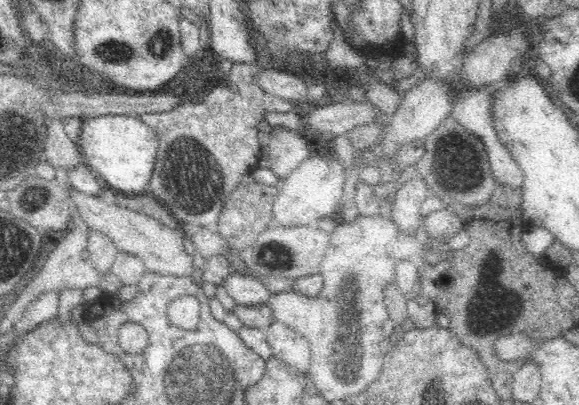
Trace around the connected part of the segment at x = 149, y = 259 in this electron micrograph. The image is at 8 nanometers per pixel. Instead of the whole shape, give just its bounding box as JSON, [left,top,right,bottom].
[68,187,194,276]

